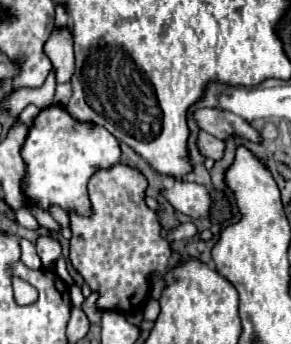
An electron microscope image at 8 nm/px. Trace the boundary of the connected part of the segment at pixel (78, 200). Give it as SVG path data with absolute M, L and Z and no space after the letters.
M48 106L44 108L34 124L28 130L24 148L22 148L22 158L28 166L28 184L26 184L26 196L30 202L38 202L38 206L48 208L50 204L58 204L64 210L74 210L78 214L90 214L88 206L88 194L86 194L86 184L88 178L94 174L96 168L108 168L120 160L120 146L118 140L102 126L96 124L86 124L86 122L76 122L62 106Z

